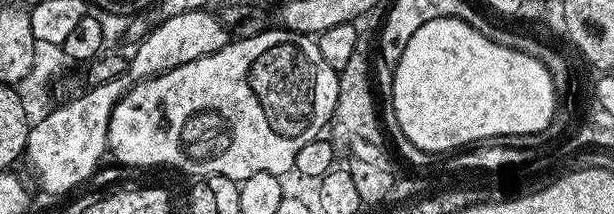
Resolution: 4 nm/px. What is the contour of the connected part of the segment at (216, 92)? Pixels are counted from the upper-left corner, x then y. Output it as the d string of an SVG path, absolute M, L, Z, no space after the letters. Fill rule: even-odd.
M268 29L261 32L259 36L236 38L227 43L219 52L209 53L208 56L189 61L188 64L181 64L172 71L153 76L129 88L117 101L112 111L112 117L109 119L107 146L110 154L115 154L116 161L124 163L127 167L176 167L177 170L191 175L190 177L220 175L236 181L253 177L253 173L273 173L283 177L286 176L287 170L290 172L294 168L297 153L314 139L320 138L324 134L323 126L326 128L332 122L332 115L337 105L338 88L338 74L331 68L329 61L321 57L321 49L312 36L302 35L296 31Z

